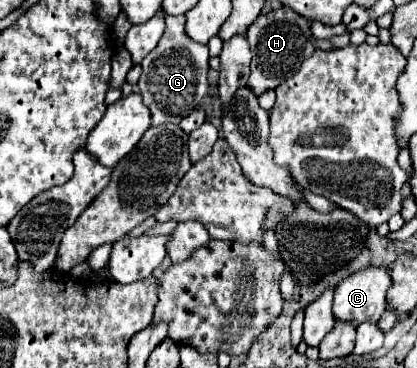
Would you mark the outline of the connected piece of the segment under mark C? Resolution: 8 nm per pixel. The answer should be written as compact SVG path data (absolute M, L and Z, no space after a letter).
M369 266L345 278L335 290L335 320L351 322L353 326L359 326L363 322L377 322L385 312L385 294L389 290L389 284L389 272L375 266Z

